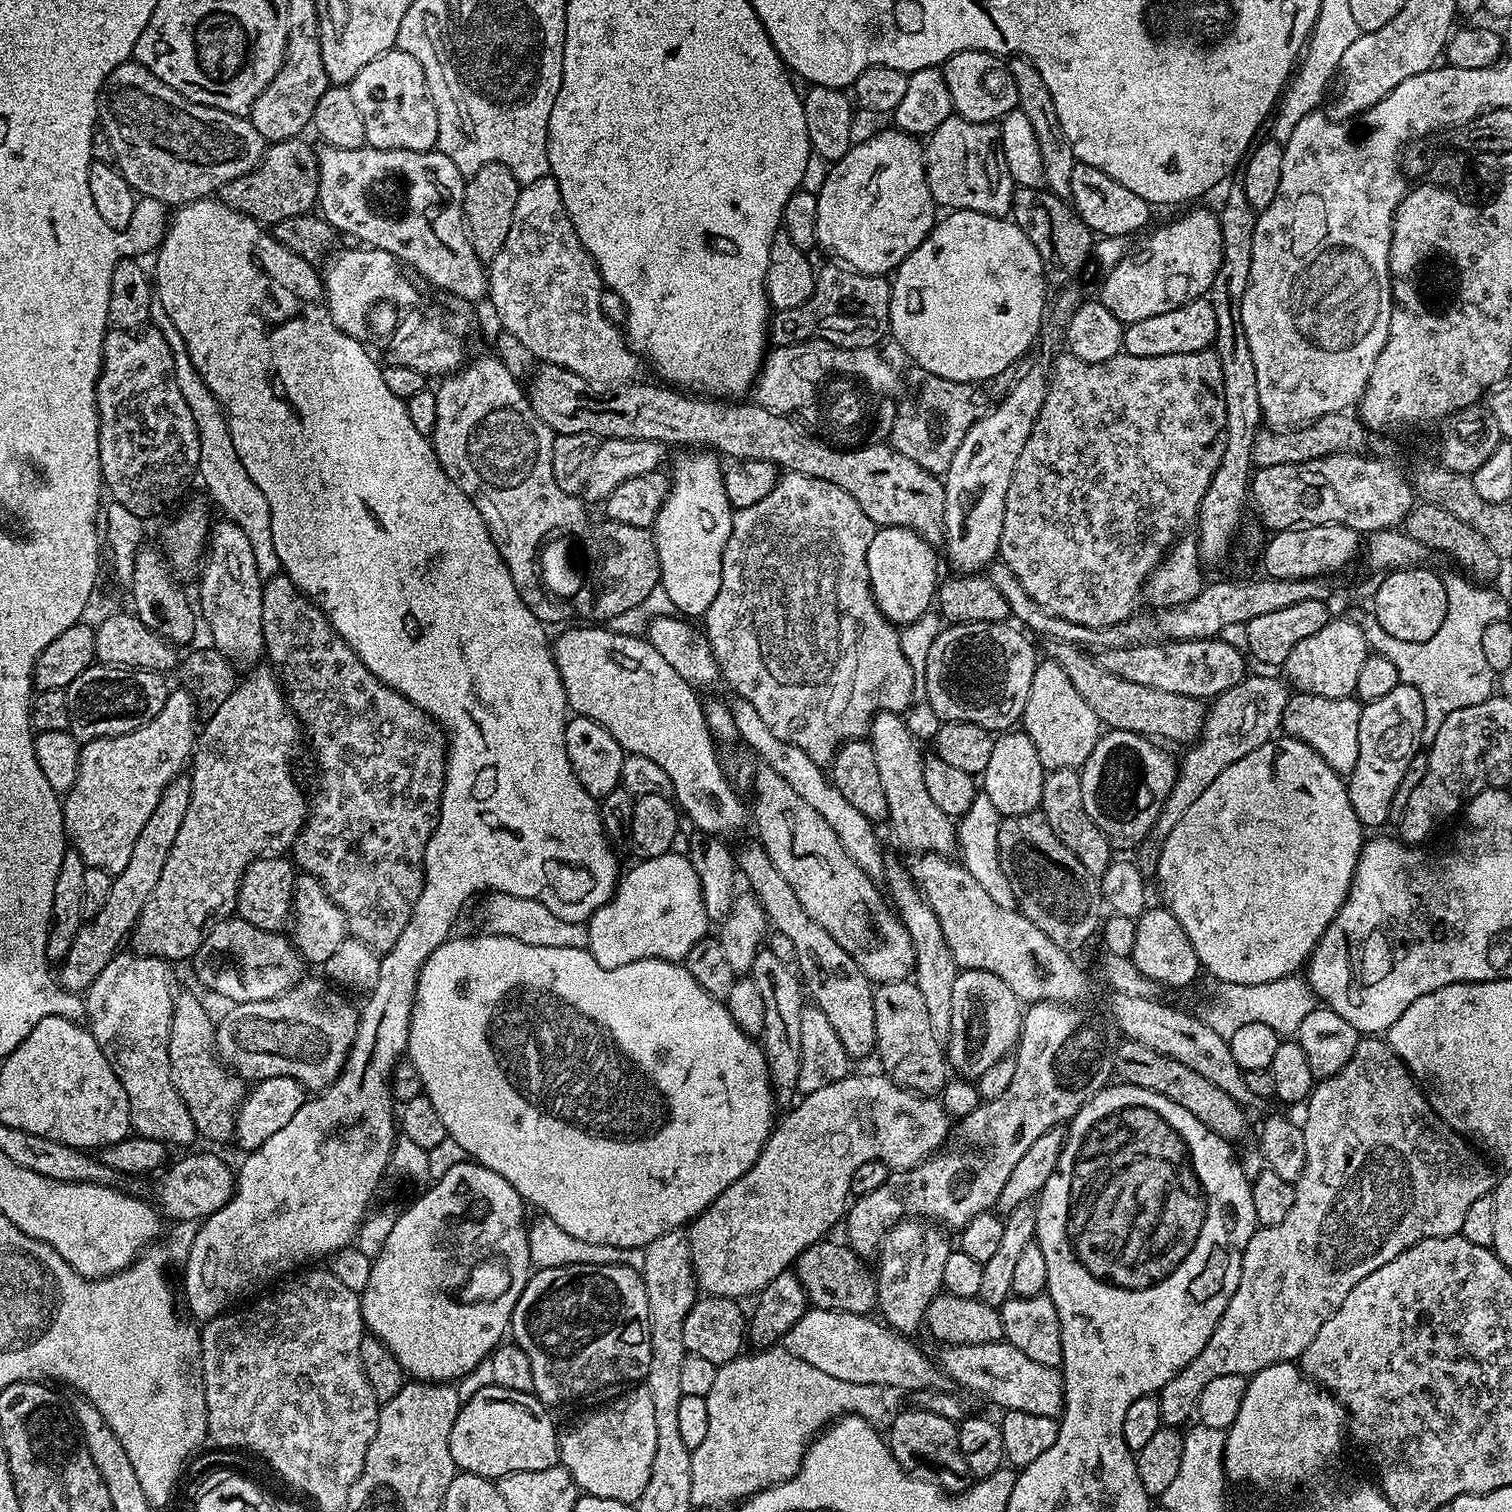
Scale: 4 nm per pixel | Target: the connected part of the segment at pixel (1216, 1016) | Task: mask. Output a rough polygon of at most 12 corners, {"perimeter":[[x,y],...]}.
{"perimeter":[[1303,975],[1222,984],[1198,1015],[1228,1040],[1246,1022],[1294,1034],[1317,1008]]}

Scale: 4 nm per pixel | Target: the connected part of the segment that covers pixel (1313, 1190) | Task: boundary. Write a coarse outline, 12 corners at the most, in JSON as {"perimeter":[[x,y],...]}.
{"perimeter":[[1383,1039],[1313,1087],[1294,1206],[1159,1390],[1299,1361],[1342,1298],[1493,1191]]}

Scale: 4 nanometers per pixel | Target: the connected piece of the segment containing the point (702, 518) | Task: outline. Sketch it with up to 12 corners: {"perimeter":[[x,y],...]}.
{"perimeter":[[712,450],[670,467],[654,525],[684,618],[718,598],[734,509]]}

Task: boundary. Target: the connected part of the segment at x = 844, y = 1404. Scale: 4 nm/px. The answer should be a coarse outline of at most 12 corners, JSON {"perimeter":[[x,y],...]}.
{"perimeter":[[780,1346],[717,1367],[693,1509],[794,1478],[841,1416],[889,1423],[880,1385]]}

